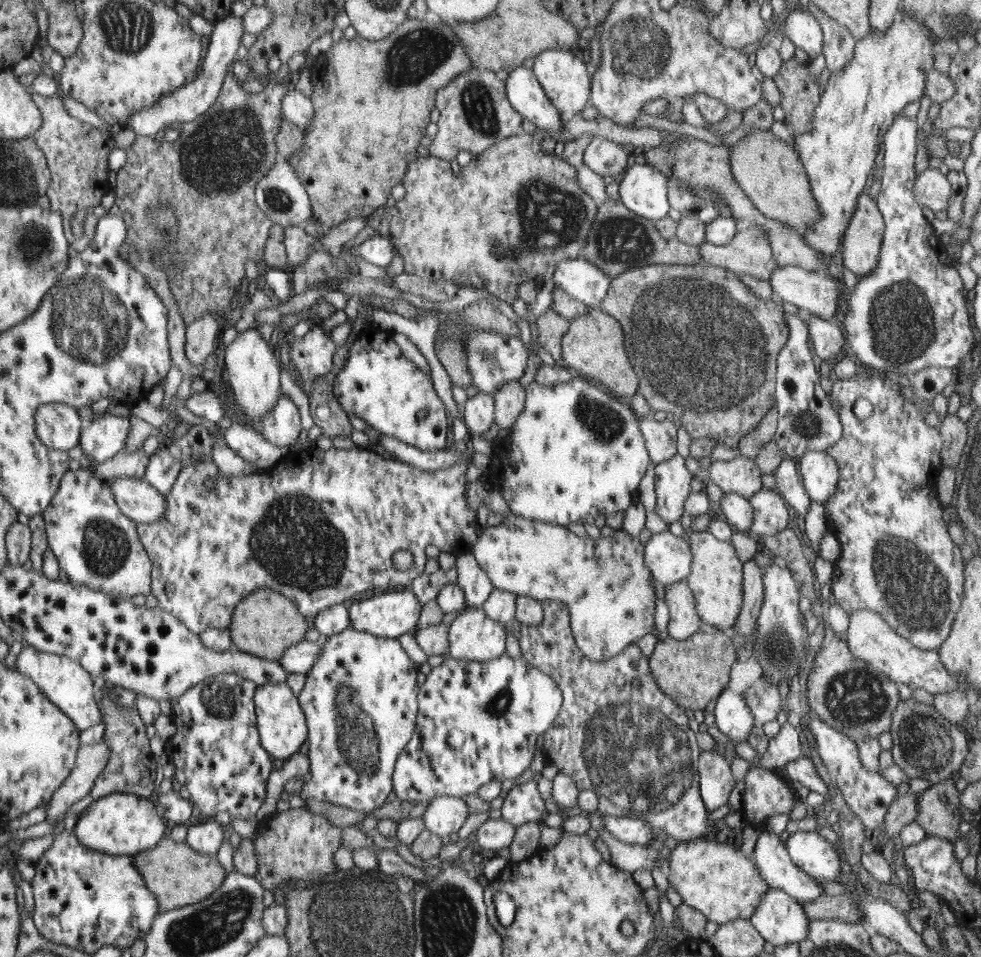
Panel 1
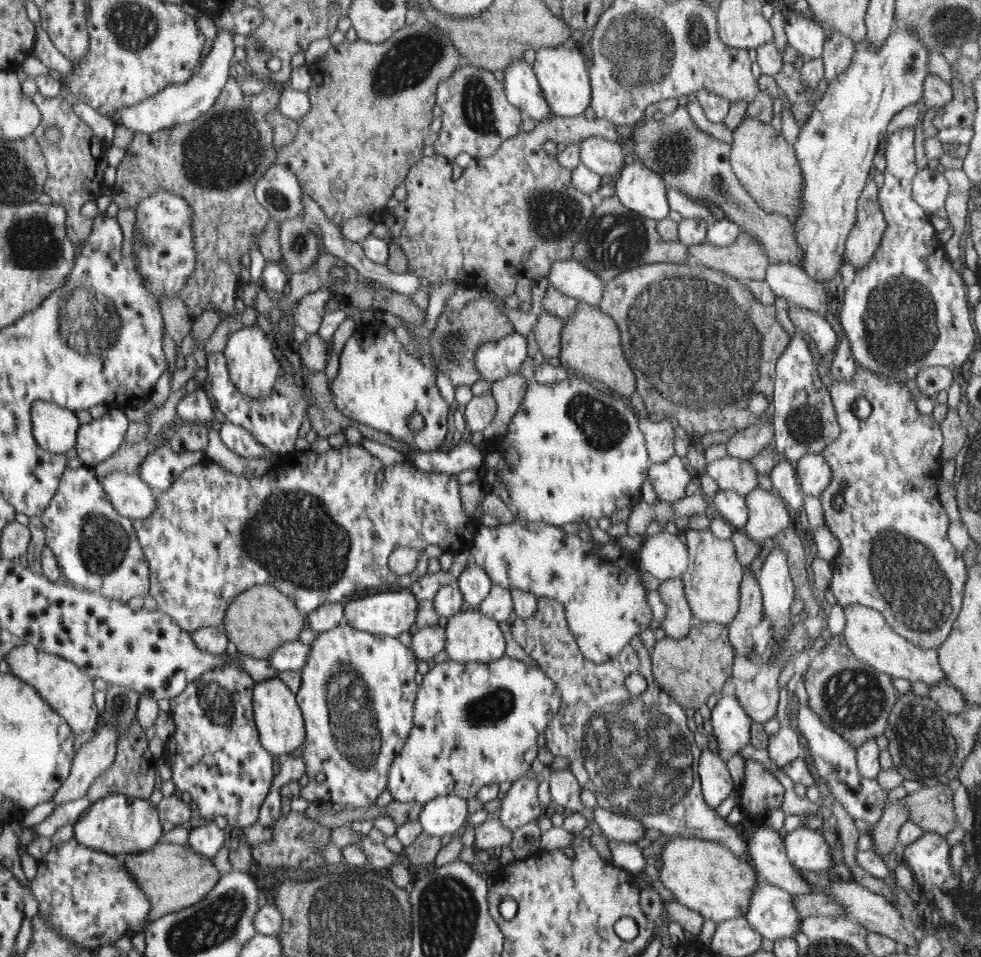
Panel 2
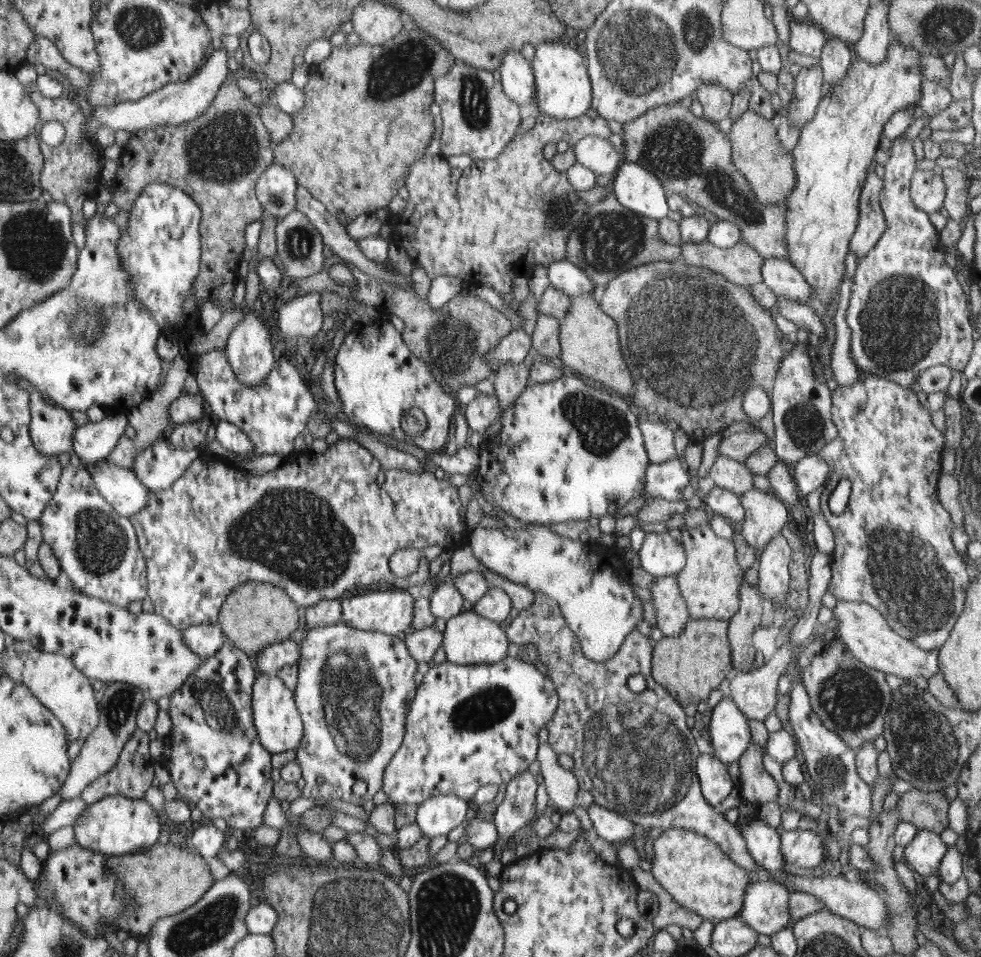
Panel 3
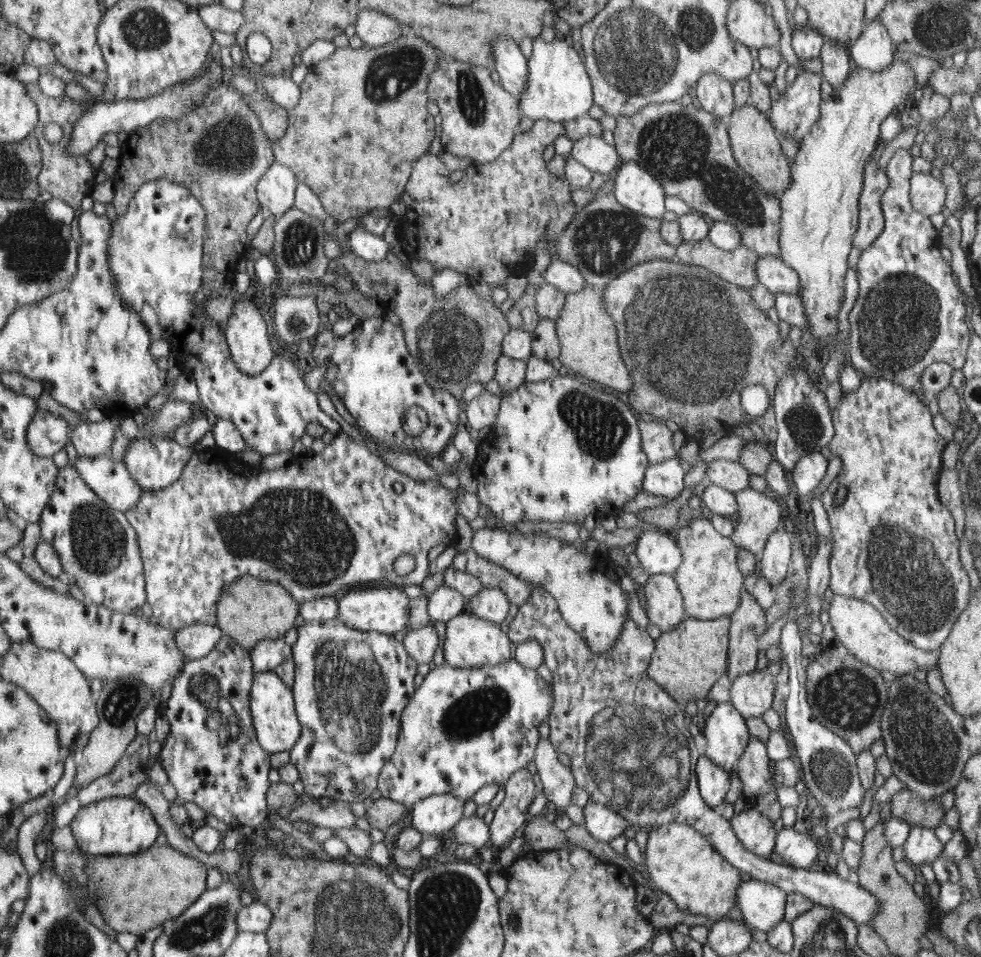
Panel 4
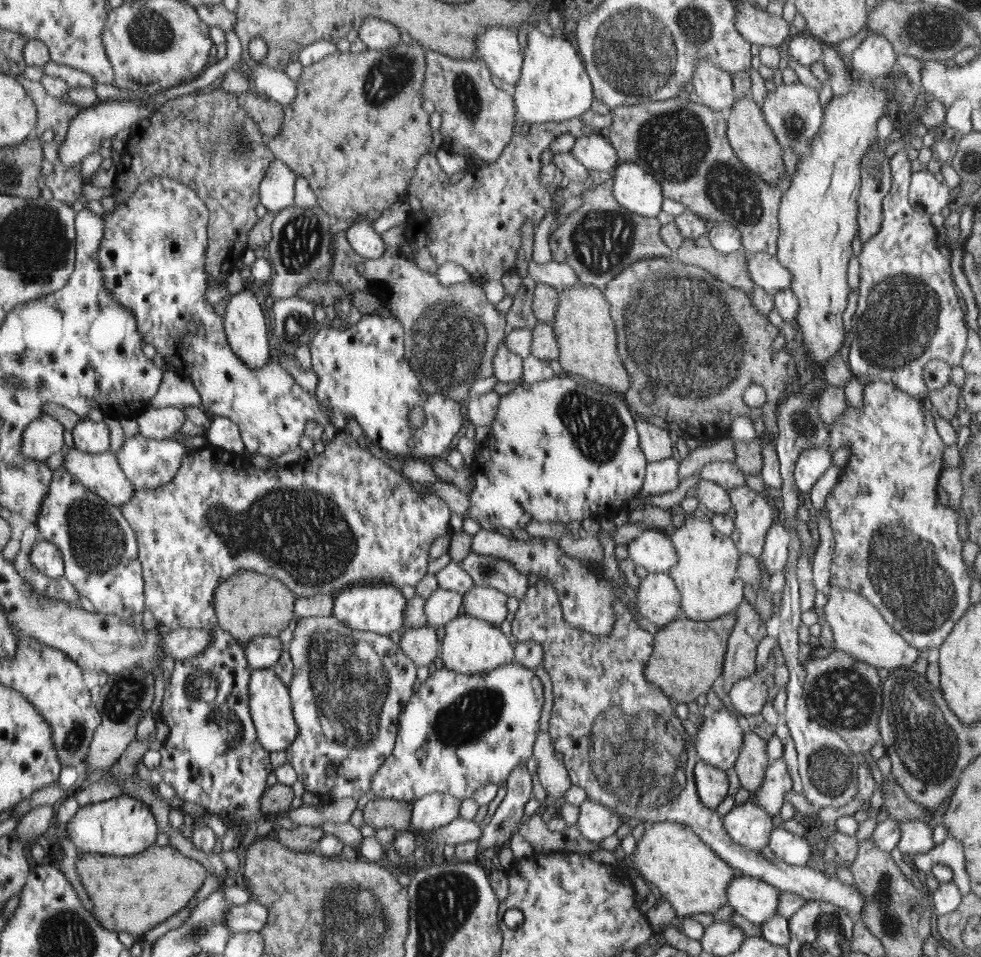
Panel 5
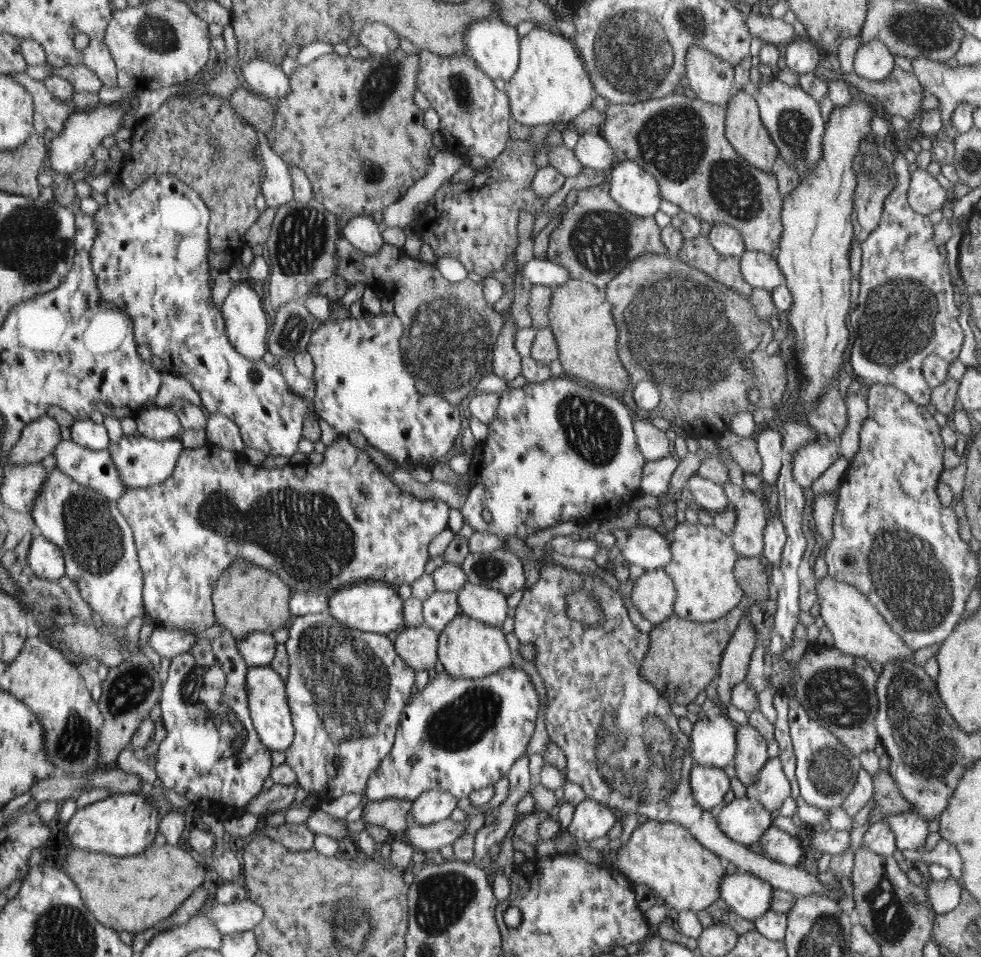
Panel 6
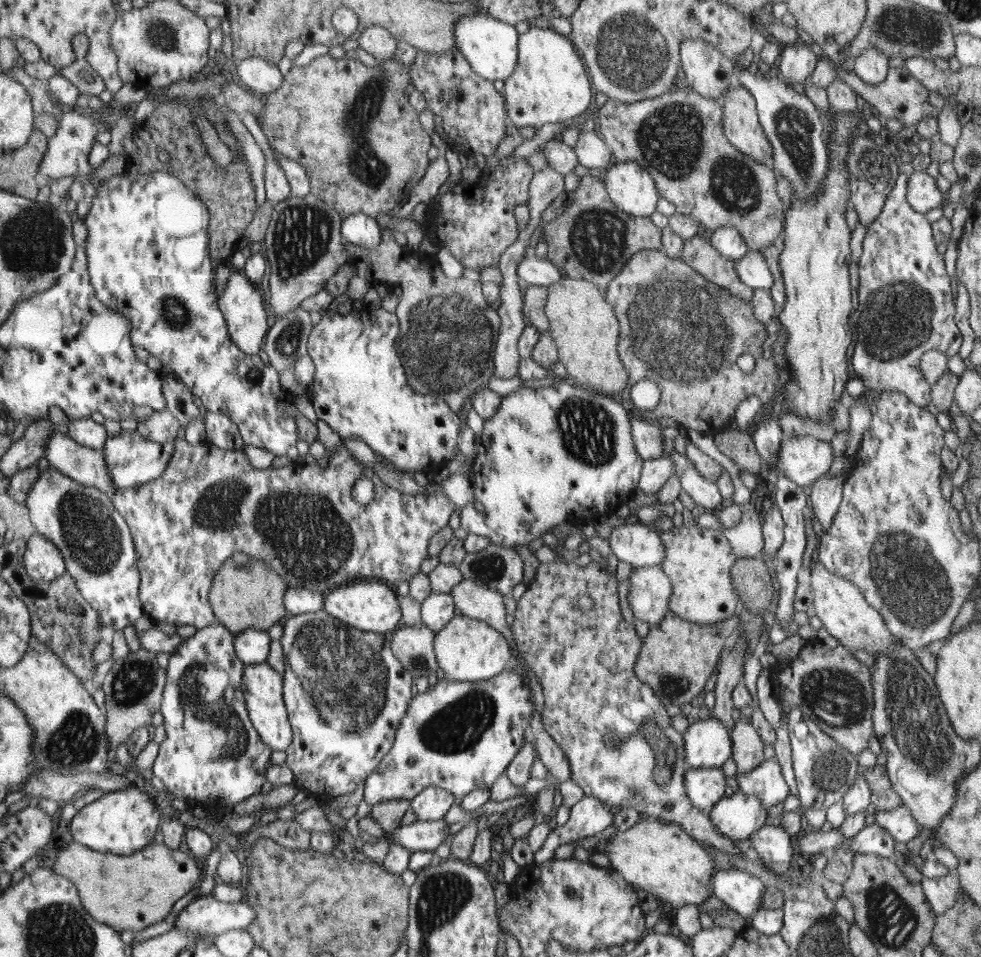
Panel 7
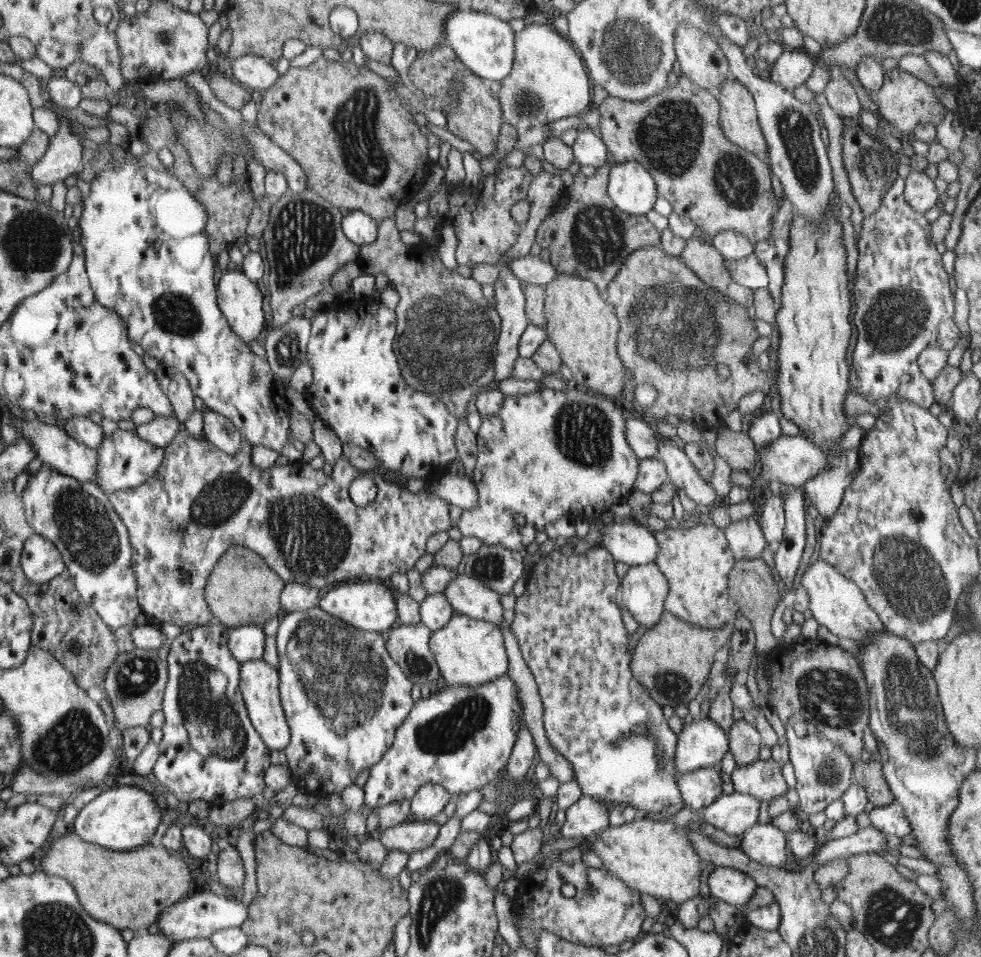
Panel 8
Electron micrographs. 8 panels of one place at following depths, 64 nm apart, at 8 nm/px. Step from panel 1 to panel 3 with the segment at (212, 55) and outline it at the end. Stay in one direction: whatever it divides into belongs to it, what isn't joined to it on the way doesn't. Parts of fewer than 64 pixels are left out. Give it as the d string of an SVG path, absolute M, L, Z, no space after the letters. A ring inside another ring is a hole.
M225 47L219 50L212 49L211 54L206 59L205 66L201 67L194 77L186 82L170 83L163 86L156 93L150 93L148 96L138 101L122 102L114 106L102 106L102 108L92 109L90 124L86 133L88 141L94 141L97 138L99 127L106 125L117 130L125 130L133 133L140 130L150 130L156 126L179 125L198 118L215 100L215 96L220 90L220 86L225 82L228 76L228 51Z

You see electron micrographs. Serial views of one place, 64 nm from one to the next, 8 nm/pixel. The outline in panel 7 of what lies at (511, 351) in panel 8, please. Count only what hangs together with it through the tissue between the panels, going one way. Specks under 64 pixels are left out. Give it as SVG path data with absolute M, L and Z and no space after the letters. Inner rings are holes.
M546 167L543 170L537 171L533 174L532 180L529 184L529 212L530 221L524 230L520 230L519 236L514 244L511 244L508 251L501 257L500 270L503 277L503 282L500 284L500 299L502 305L498 310L498 314L502 318L501 337L497 341L497 353L494 354L494 376L498 378L514 378L518 374L518 364L521 356L517 350L517 343L519 342L522 332L526 328L526 323L522 319L523 303L520 297L520 290L518 287L517 268L521 259L524 257L525 250L530 244L530 238L534 230L538 227L542 220L543 212L548 208L551 202L555 199L562 199L564 196L564 175L554 170L552 167Z

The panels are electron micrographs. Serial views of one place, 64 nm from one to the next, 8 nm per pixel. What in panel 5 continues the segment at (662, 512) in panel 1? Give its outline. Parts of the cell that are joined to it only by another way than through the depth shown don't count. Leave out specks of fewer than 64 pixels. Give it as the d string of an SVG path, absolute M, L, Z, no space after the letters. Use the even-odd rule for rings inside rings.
M673 457L658 462L650 462L646 470L644 494L666 494L674 492L680 486L680 477L678 477L678 460Z

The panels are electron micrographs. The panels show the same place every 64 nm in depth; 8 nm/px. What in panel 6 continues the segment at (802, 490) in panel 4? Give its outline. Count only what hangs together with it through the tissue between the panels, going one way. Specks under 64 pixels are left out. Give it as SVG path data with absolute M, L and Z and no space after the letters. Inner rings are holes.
M814 440L798 448L792 456L792 478L804 489L809 488L816 479L839 457L839 443L830 440Z

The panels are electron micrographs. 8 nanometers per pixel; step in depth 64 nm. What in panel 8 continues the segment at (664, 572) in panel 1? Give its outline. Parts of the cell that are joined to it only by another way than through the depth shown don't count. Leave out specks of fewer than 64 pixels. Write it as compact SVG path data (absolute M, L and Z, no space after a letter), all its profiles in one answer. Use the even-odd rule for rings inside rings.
M596 522L593 527L602 531L601 544L614 556L614 561L625 562L630 567L650 564L660 553L660 545L646 524L625 522L600 526Z

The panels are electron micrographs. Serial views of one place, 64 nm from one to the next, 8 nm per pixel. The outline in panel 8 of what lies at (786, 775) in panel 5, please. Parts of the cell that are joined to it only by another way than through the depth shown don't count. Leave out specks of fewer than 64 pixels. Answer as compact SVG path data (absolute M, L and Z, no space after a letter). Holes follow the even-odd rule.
M758 760L746 767L736 766L732 777L735 792L760 800L784 797L789 787L781 774L781 767L773 760Z

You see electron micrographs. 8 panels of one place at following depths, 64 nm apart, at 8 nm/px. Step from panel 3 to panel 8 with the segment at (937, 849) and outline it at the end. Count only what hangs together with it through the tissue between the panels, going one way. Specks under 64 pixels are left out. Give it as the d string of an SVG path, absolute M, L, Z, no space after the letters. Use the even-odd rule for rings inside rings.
M898 801L889 806L876 807L870 812L872 826L886 834L904 838L912 834L912 826Z

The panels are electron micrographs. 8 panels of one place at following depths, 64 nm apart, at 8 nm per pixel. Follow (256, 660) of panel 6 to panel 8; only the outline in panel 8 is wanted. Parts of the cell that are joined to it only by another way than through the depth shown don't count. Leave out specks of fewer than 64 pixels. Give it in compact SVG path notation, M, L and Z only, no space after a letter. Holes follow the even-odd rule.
M248 625L229 628L229 648L239 663L262 659L264 640L263 627Z

